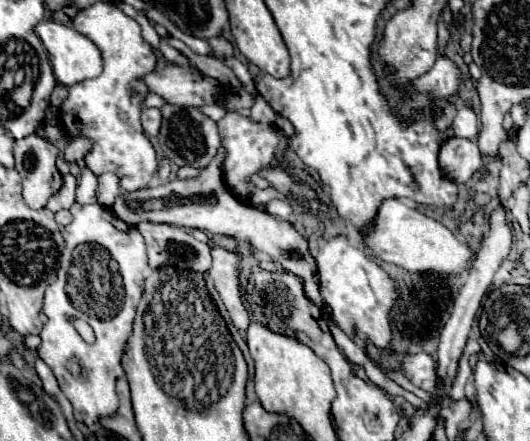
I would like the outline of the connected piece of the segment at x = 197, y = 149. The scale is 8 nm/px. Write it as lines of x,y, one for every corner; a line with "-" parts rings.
165,103
161,107
161,113
163,113
163,125
161,125
161,133
159,133
161,151
179,167
183,167
183,165
191,165
197,169
207,167
221,145
221,135
219,135
217,123
213,119
209,119
199,107
179,107
179,105

